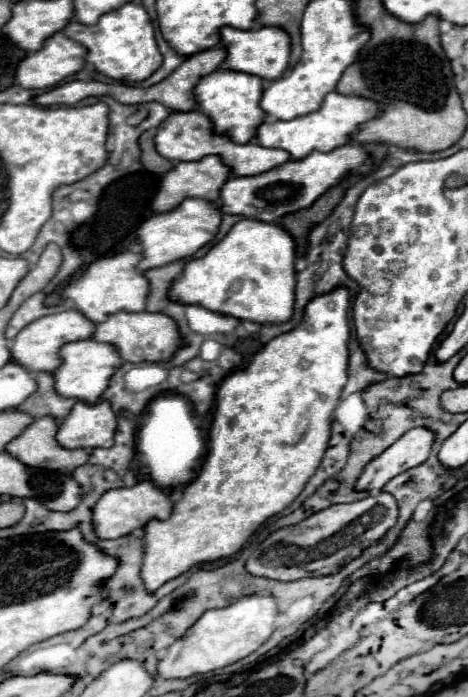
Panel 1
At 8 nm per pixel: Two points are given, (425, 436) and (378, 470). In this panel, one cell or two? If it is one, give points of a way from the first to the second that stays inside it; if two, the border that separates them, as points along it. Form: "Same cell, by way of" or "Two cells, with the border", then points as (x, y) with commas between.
Same cell, by way of (381, 473)

